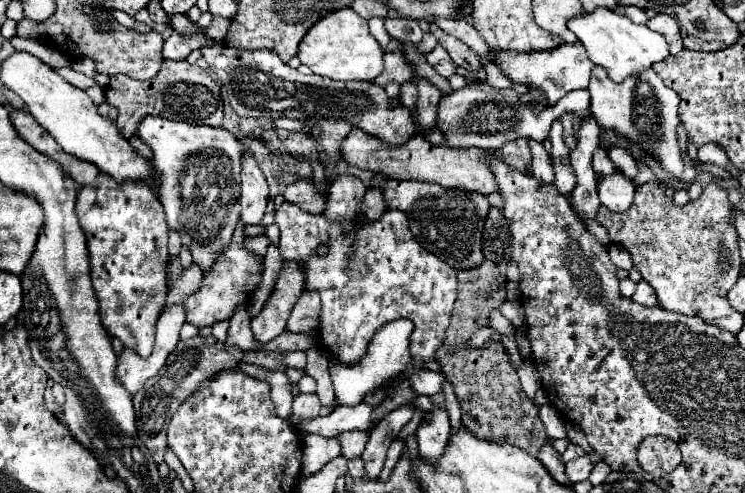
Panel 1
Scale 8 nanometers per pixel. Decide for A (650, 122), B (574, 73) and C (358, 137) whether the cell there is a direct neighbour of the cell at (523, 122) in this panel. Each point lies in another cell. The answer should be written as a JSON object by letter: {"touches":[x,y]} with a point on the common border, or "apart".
{"A":{"touches":[589,100]},"B":{"touches":[566,93]},"C":{"touches":[465,147]}}

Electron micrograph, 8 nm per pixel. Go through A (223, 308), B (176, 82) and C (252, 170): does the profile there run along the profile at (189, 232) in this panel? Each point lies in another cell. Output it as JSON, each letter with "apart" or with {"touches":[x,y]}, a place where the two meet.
{"A":{"touches":[223,249]},"B":{"touches":[174,121]},"C":{"touches":[240,184]}}

